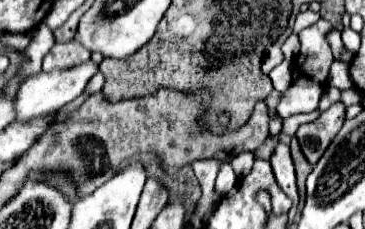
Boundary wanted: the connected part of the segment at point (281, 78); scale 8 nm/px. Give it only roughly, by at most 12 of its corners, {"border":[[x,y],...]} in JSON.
{"border":[[283,62],[268,74],[275,90],[284,92],[292,82],[292,62]]}

